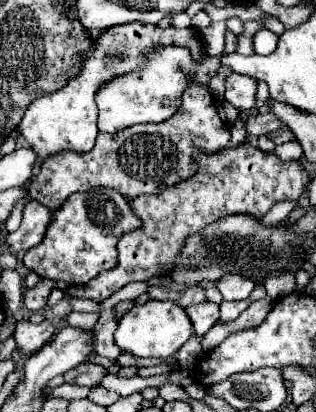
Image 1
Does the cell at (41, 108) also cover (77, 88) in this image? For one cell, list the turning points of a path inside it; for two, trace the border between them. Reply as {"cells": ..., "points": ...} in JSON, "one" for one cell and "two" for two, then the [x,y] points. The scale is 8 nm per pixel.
{"cells":"one","points":[[59,105]]}

